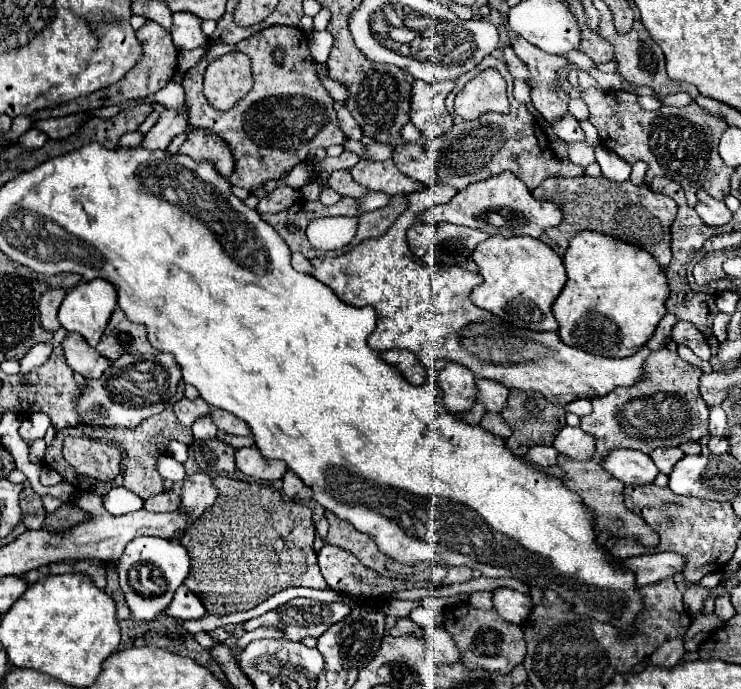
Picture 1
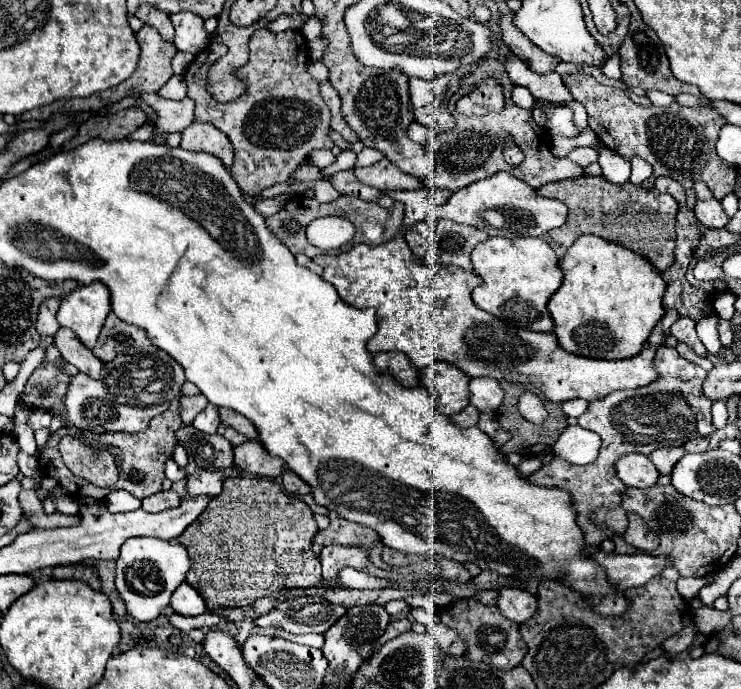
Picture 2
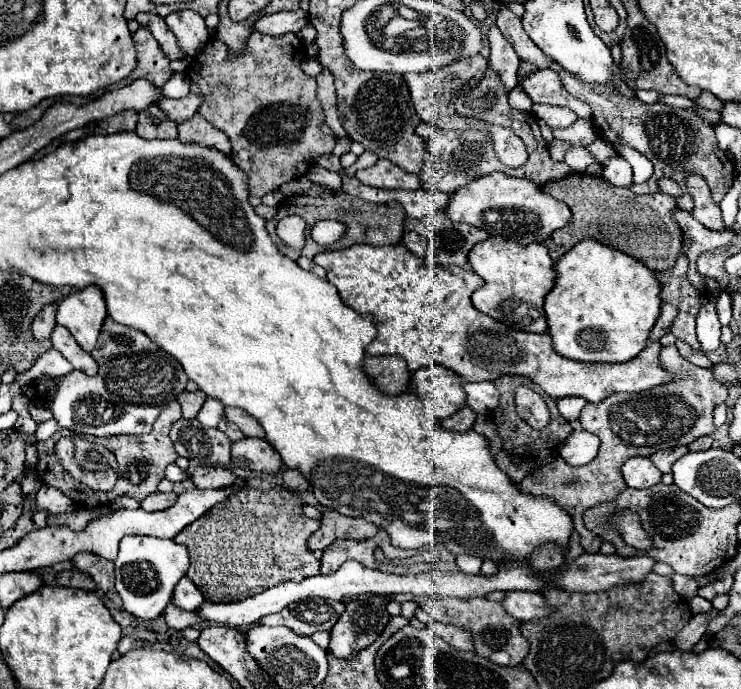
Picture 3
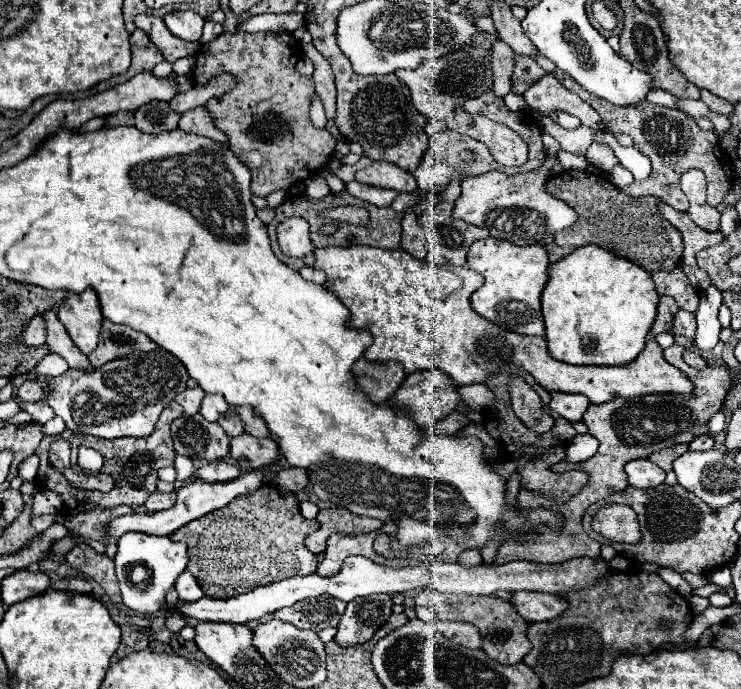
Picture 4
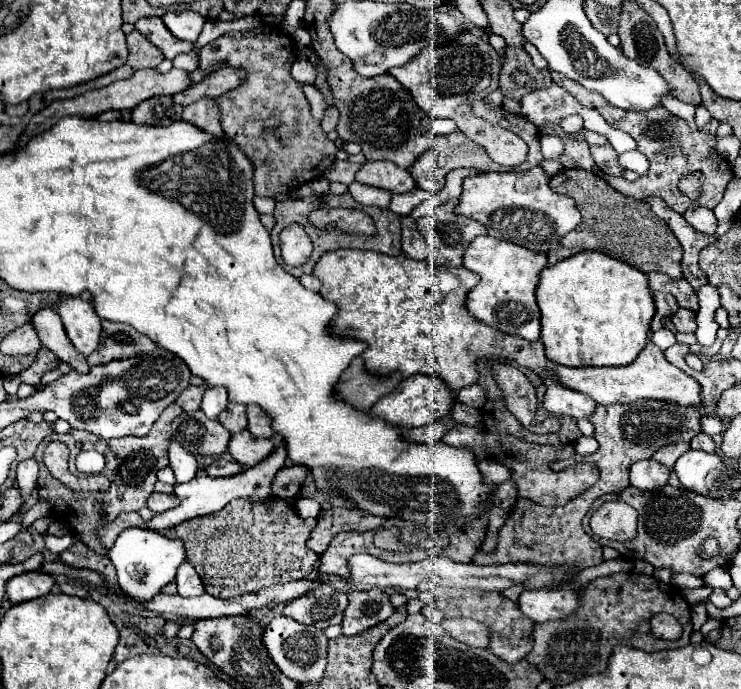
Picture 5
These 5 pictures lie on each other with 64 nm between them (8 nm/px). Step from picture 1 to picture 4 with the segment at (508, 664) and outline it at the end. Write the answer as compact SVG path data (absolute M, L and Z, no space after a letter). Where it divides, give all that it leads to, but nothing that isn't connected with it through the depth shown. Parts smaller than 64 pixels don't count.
M424 590L414 596L414 602L418 606L428 606L440 620L462 620L462 622L472 622L474 626L480 628L482 634L482 650L494 658L500 660L500 664L518 664L532 648L526 630L528 622L514 612L510 602L500 600L498 596L464 596L464 594L446 594L446 592L432 592Z

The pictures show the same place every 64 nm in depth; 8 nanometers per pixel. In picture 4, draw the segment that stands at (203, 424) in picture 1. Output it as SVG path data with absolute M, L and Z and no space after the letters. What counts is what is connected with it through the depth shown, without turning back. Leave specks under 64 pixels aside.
M206 394L204 400L202 400L202 408L200 408L200 414L210 420L210 422L216 422L220 416L224 416L228 410L228 404L224 400L224 396L220 394Z

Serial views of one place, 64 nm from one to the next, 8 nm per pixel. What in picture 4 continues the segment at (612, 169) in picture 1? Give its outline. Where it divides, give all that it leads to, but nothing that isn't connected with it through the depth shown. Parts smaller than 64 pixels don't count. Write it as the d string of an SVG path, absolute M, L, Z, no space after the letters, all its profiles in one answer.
M616 164L616 168L610 172L610 176L612 176L612 182L616 186L626 186L626 184L632 184L634 182L632 172L628 172L626 168L622 168L620 164Z

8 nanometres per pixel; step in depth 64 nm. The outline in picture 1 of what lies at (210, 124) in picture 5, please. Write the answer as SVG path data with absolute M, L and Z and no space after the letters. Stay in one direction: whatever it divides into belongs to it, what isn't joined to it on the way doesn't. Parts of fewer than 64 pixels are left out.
M196 128L194 132L188 132L188 140L180 146L180 152L192 156L194 160L210 160L226 178L234 170L234 158L228 142L224 142L220 136L216 136L216 132L208 128Z

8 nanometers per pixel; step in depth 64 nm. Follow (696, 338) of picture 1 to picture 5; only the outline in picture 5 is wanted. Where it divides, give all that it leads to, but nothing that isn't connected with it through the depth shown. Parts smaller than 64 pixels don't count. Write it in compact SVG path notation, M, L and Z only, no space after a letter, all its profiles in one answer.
M678 308L678 312L672 316L672 324L678 332L694 332L696 330L696 312Z

